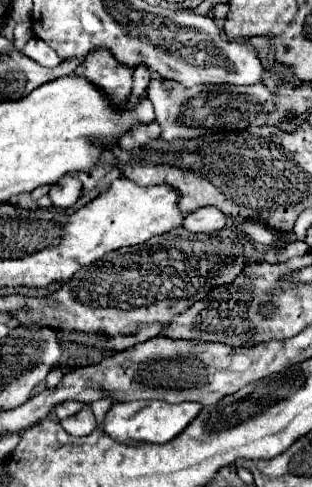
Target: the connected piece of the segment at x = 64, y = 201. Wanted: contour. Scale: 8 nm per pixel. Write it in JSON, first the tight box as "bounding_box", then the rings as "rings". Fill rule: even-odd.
{"bounding_box":[50,175,82,209],"rings":[[[66,175],[64,179],[60,179],[58,183],[54,183],[50,187],[50,199],[54,203],[54,207],[60,207],[60,209],[66,209],[66,207],[72,207],[78,197],[82,193],[82,183],[72,177],[72,175]]]}

